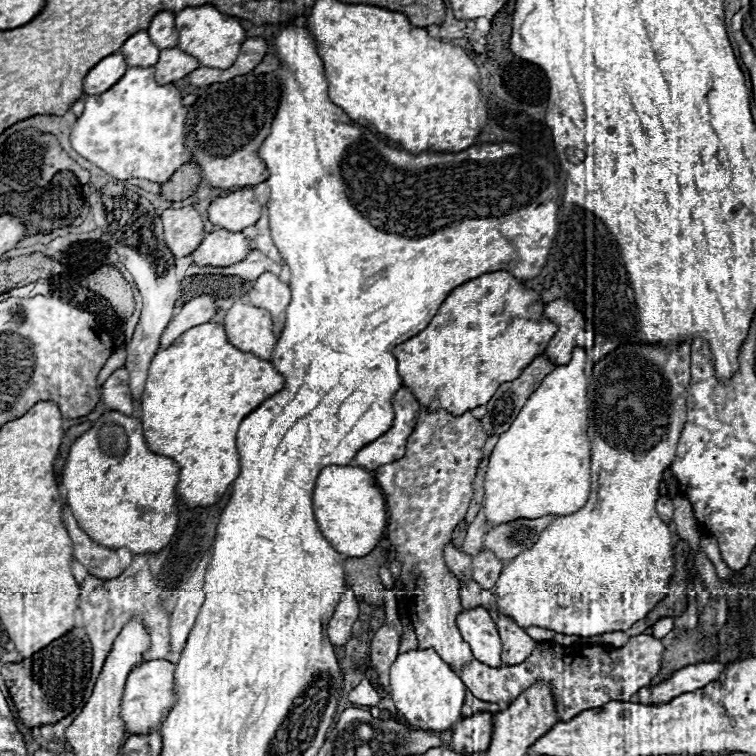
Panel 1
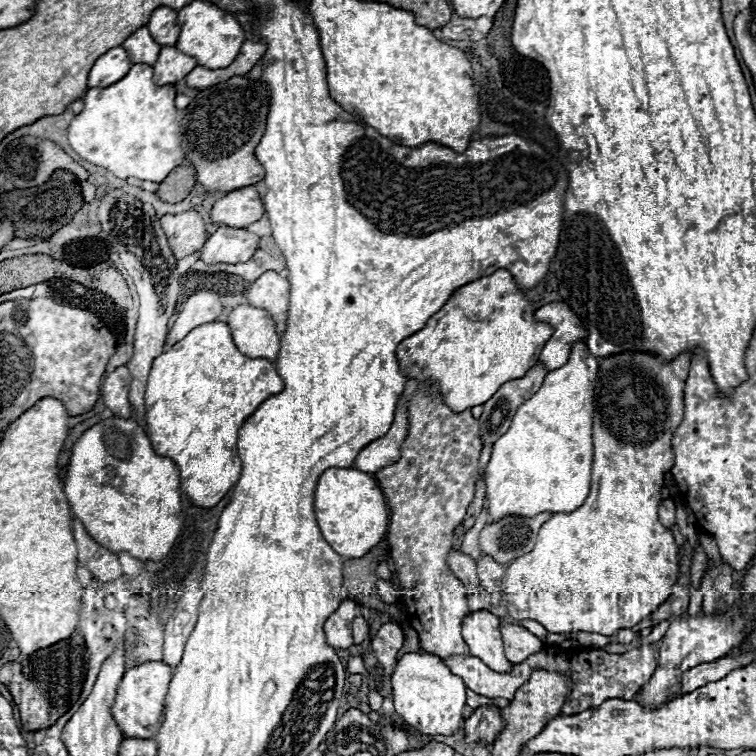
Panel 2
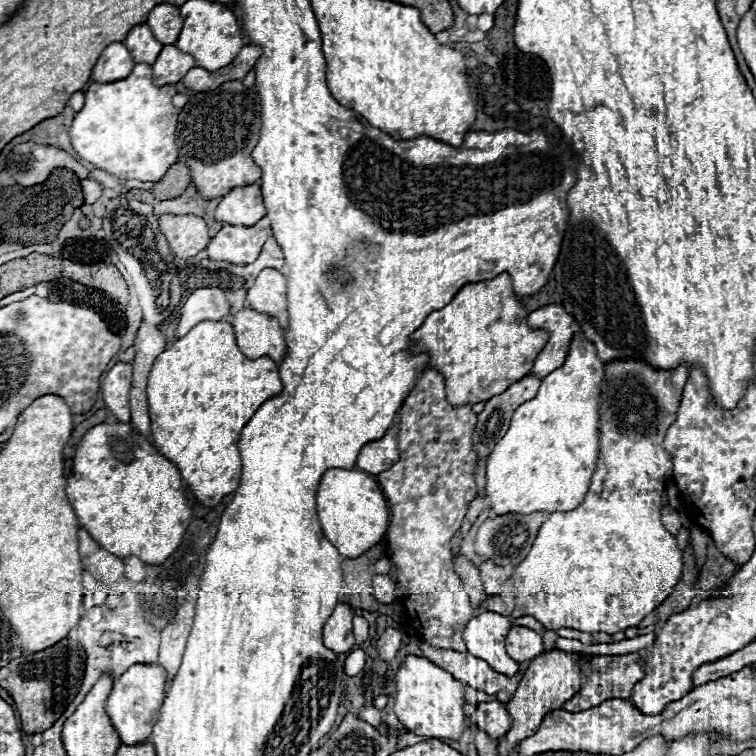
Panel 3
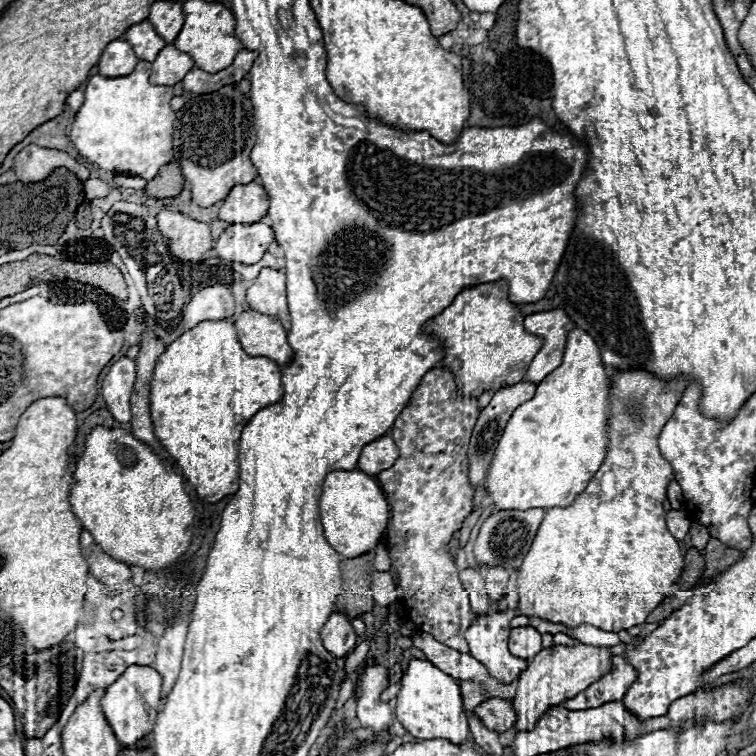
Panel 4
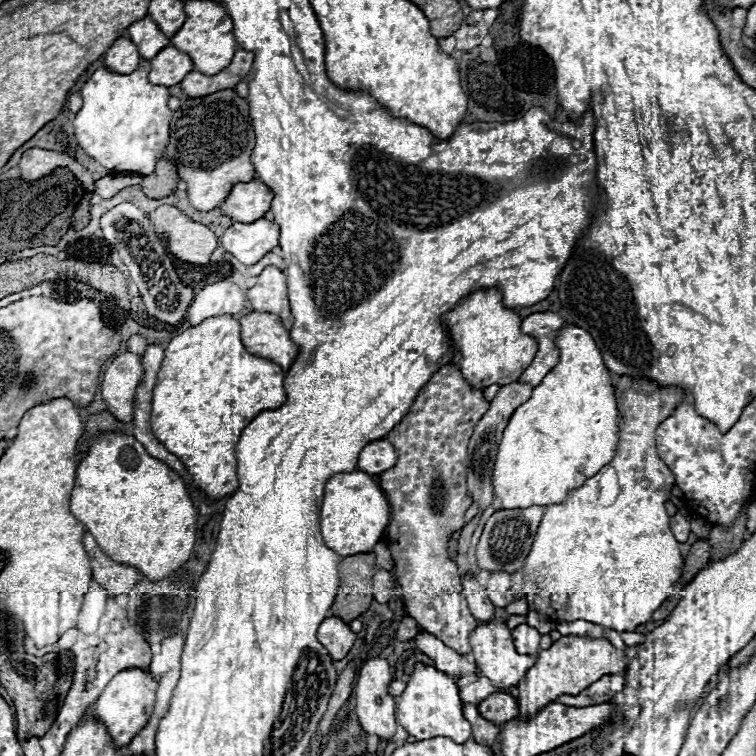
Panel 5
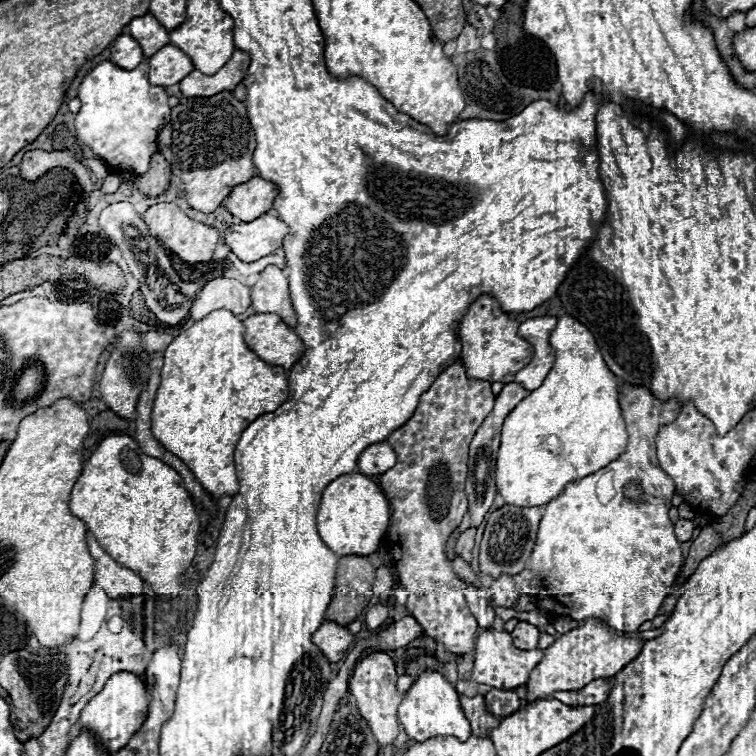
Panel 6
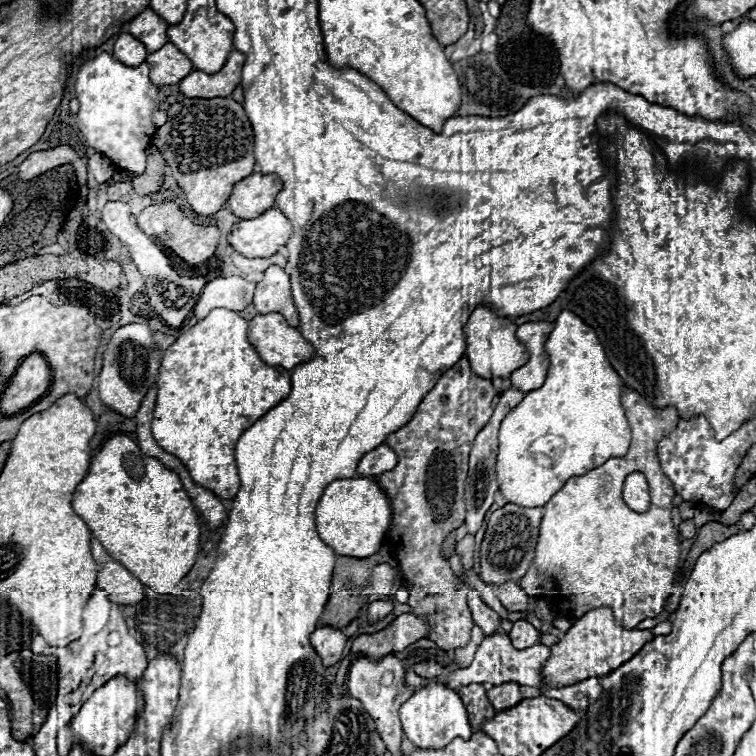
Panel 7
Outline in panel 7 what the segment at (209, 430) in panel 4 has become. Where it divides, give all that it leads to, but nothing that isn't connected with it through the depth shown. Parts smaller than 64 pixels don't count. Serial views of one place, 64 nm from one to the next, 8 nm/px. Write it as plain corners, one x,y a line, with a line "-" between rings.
216,308
196,326
188,328
164,350
158,374
158,398
152,418
152,434
156,442
174,454
192,474
194,482
214,492
218,498
232,500
238,494
240,478
234,462
234,446
244,430
260,416
276,408
290,394
290,372
282,366
268,366
260,360
254,346
248,342
248,322
232,310

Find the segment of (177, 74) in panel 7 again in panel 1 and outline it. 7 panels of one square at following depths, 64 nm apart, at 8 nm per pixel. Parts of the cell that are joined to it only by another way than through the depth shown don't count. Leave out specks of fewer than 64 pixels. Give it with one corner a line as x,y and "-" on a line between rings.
166,48
160,50
160,60
156,62
156,80
158,84
170,84
180,78
186,78
194,68
198,68
200,62
182,52
180,48

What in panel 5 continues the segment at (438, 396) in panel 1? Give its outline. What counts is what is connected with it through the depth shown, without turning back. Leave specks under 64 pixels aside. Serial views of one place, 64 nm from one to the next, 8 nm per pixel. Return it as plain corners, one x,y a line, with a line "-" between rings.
482,288
464,296
452,310
442,316
442,324
454,346
454,366
462,372
470,388
488,388
492,384
512,384
520,380
538,352
538,342
522,334
522,318
516,310
502,304
498,288

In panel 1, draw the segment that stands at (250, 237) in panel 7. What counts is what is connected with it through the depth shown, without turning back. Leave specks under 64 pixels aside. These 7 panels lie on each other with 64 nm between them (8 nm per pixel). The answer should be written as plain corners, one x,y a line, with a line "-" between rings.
220,228
206,234
202,244
190,256
194,266
232,266
242,262
250,250
250,242
242,232

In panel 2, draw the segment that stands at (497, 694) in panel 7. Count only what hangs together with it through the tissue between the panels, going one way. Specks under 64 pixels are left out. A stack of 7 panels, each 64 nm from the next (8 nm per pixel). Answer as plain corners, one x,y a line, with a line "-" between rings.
480,706
474,710
474,714
470,718
466,718
464,728
462,728
462,736
464,742
482,742
482,744
492,744
494,738
500,734
502,730
502,718
500,718
500,710
494,706

